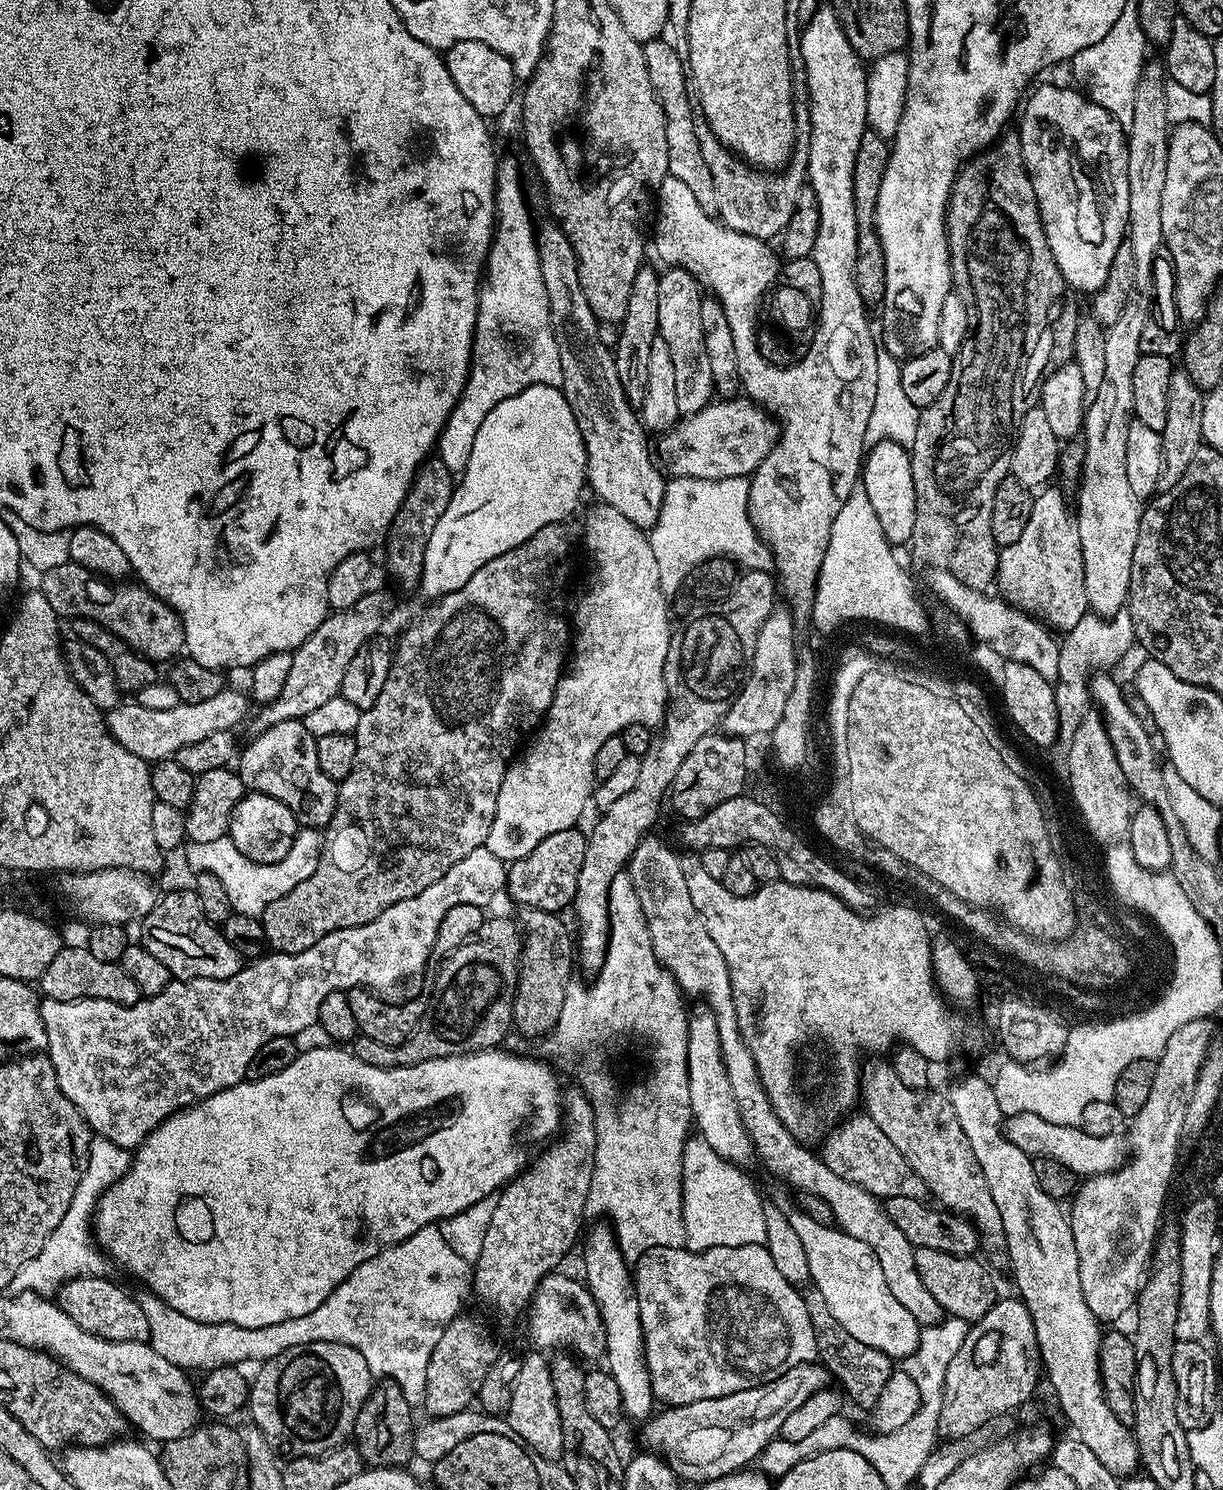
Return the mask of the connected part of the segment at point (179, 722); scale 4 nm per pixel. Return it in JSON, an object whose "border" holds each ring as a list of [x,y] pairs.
{"border":[[[228,686],[214,698],[206,698],[206,702],[181,702],[174,706],[174,710],[146,710],[146,706],[141,704],[124,702],[107,709],[108,733],[122,746],[126,746],[130,754],[138,754],[138,758],[149,762],[167,760],[175,757],[182,746],[190,746],[190,742],[199,742],[201,738],[207,738],[215,732],[232,732],[235,724],[244,715],[249,715],[250,700],[245,693],[244,696]]]}

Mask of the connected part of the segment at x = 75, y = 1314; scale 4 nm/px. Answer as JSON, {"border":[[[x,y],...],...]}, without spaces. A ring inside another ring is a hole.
{"border":[[[75,1276],[72,1280],[65,1280],[58,1293],[60,1309],[82,1330],[94,1334],[110,1342],[138,1342],[147,1341],[151,1334],[150,1324],[146,1314],[139,1305],[137,1297],[131,1292],[123,1292],[112,1278],[102,1276]]]}

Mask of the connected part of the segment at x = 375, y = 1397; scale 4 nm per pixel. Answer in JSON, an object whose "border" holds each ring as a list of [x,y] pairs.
{"border":[[[384,1378],[373,1387],[371,1394],[366,1398],[362,1410],[358,1410],[356,1424],[352,1428],[354,1447],[360,1451],[360,1457],[364,1459],[365,1465],[373,1468],[404,1468],[415,1456],[415,1434],[416,1428],[412,1424],[412,1412],[414,1405],[406,1402],[406,1394],[390,1379]]]}

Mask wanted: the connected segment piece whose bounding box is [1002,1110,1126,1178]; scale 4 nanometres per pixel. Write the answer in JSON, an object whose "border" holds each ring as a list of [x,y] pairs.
{"border":[[[1016,1110],[1012,1117],[1005,1119],[1002,1124],[1004,1137],[1018,1150],[1022,1150],[1030,1157],[1045,1156],[1054,1158],[1054,1162],[1062,1162],[1077,1177],[1087,1178],[1097,1176],[1103,1172],[1111,1172],[1121,1167],[1120,1155],[1125,1155],[1126,1140],[1123,1135],[1117,1134],[1108,1137],[1095,1137],[1083,1131],[1079,1126],[1059,1125],[1057,1122],[1048,1122],[1032,1112]]]}

